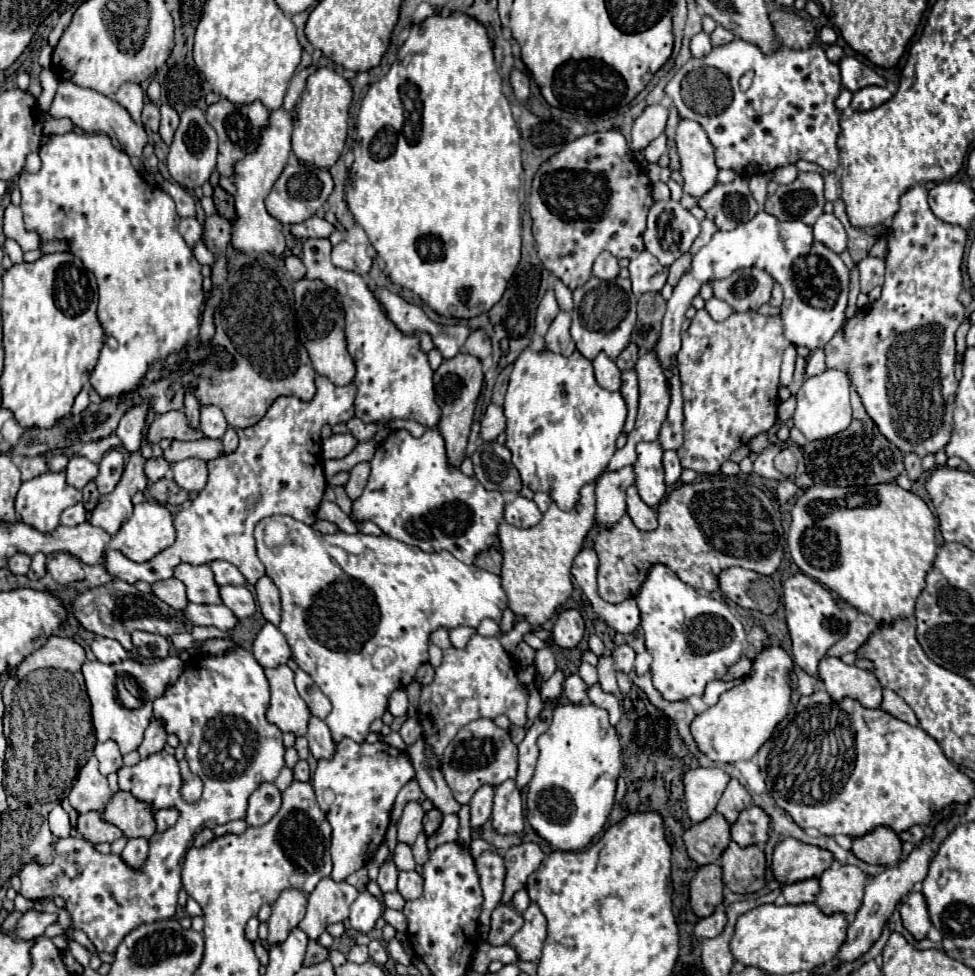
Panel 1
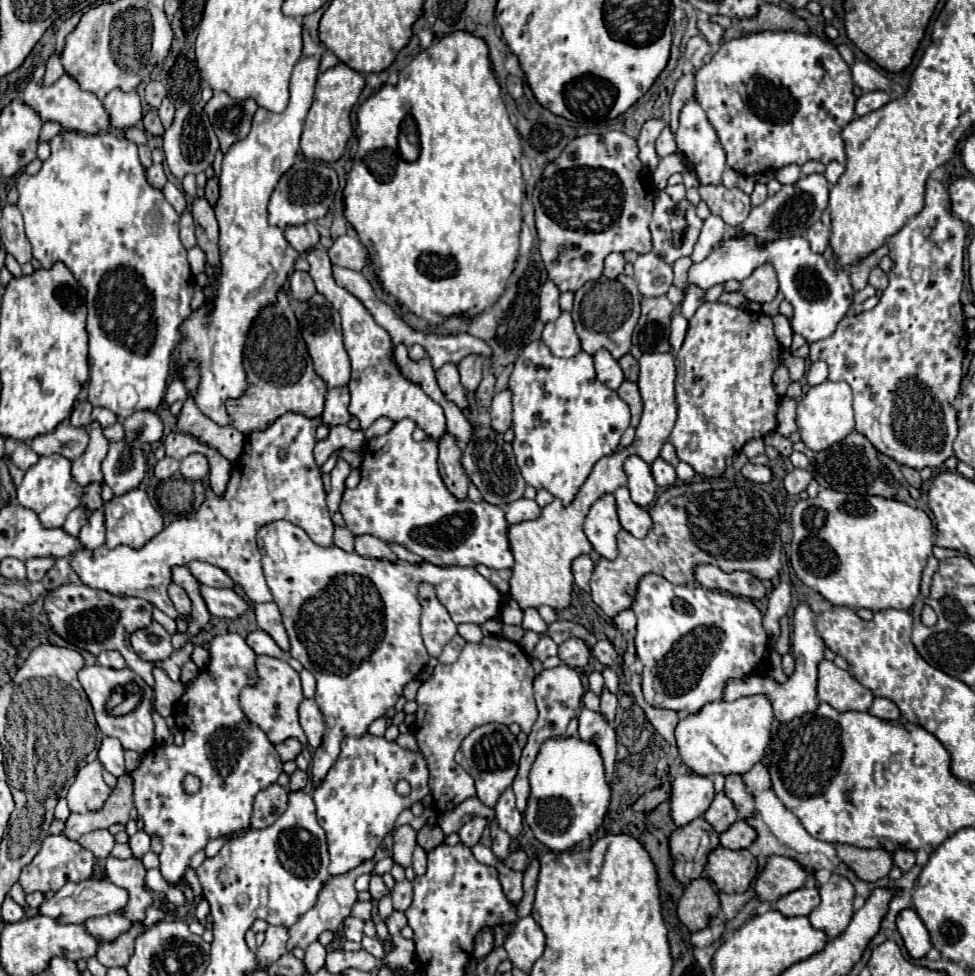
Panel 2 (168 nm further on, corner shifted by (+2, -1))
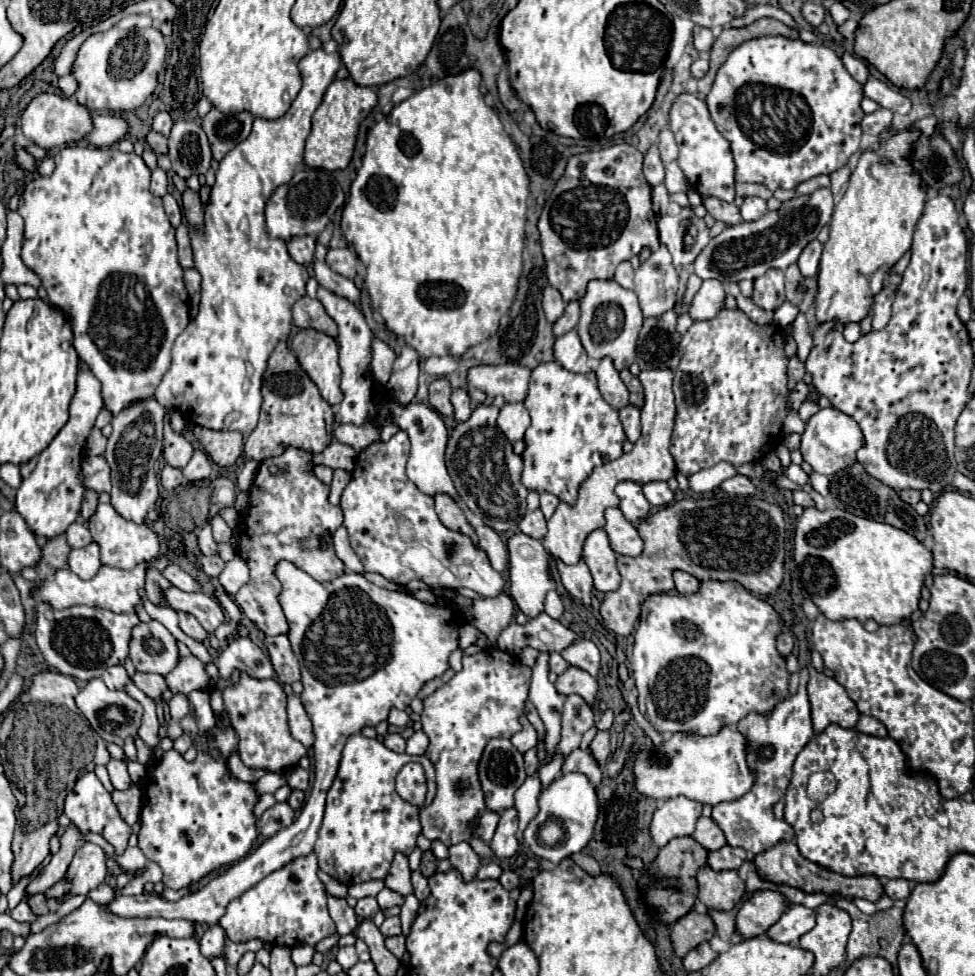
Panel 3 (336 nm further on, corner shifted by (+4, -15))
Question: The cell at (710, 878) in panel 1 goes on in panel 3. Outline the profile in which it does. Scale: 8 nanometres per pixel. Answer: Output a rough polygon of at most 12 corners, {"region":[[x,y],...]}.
{"region":[[691,910],[671,926],[679,958],[711,940],[715,924],[707,912]]}

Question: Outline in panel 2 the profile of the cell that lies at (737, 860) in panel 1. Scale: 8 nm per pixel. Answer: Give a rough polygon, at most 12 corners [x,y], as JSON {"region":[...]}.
{"region":[[719,846],[705,876],[725,894],[745,892],[757,874],[749,850]]}

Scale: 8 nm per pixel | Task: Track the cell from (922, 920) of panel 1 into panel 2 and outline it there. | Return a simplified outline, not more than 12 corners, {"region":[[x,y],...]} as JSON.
{"region":[[915,910],[897,916],[903,944],[911,958],[927,956],[929,932]]}

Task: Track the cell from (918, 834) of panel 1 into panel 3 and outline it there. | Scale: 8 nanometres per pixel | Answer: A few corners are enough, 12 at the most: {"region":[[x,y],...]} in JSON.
{"region":[[881,880],[885,894],[893,900],[909,896],[907,880]]}

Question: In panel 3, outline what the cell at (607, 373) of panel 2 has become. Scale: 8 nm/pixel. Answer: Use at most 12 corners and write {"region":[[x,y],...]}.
{"region":[[609,358],[599,364],[597,382],[607,404],[629,404],[629,392]]}

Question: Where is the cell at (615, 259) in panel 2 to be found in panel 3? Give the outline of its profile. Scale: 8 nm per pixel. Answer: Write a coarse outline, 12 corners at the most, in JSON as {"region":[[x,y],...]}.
{"region":[[621,262],[613,280],[623,288],[633,288],[633,268]]}

